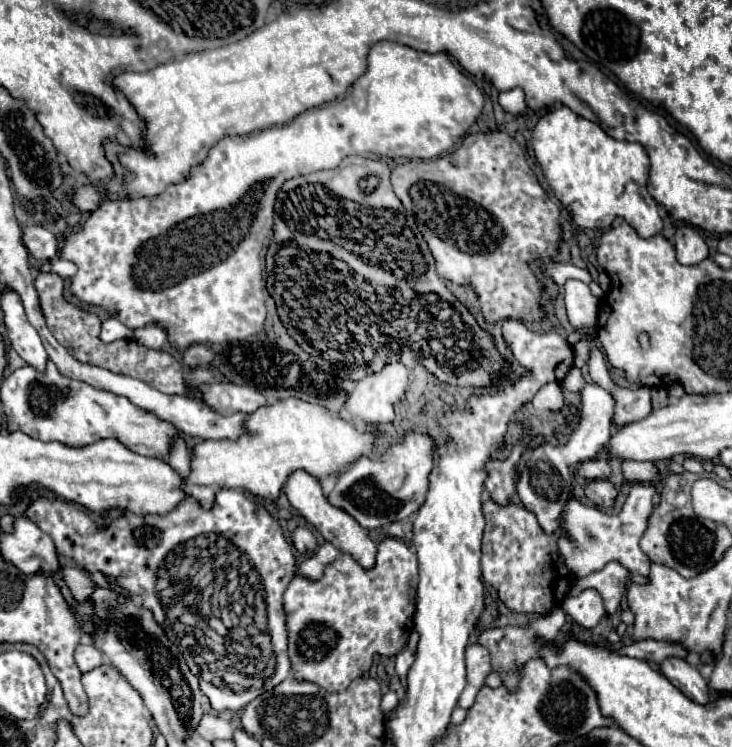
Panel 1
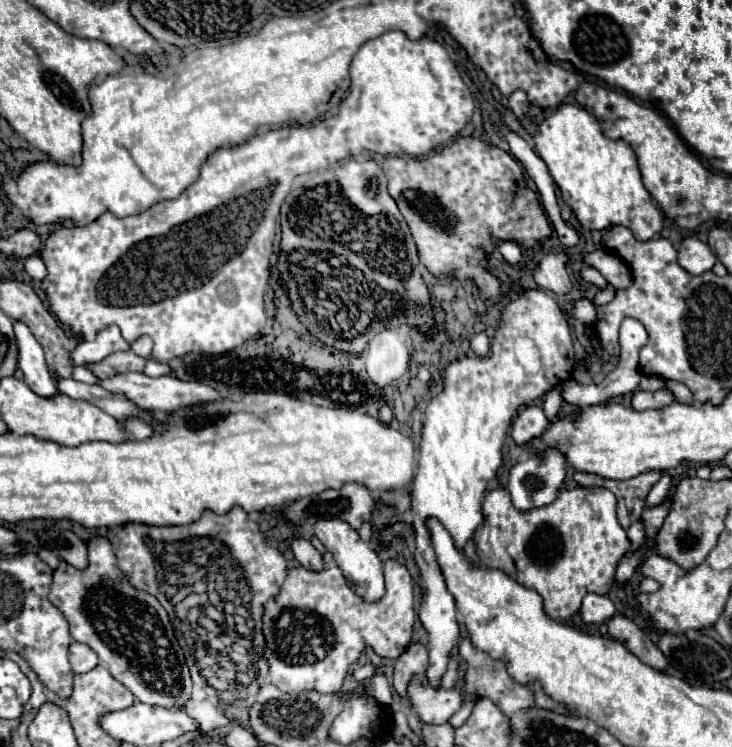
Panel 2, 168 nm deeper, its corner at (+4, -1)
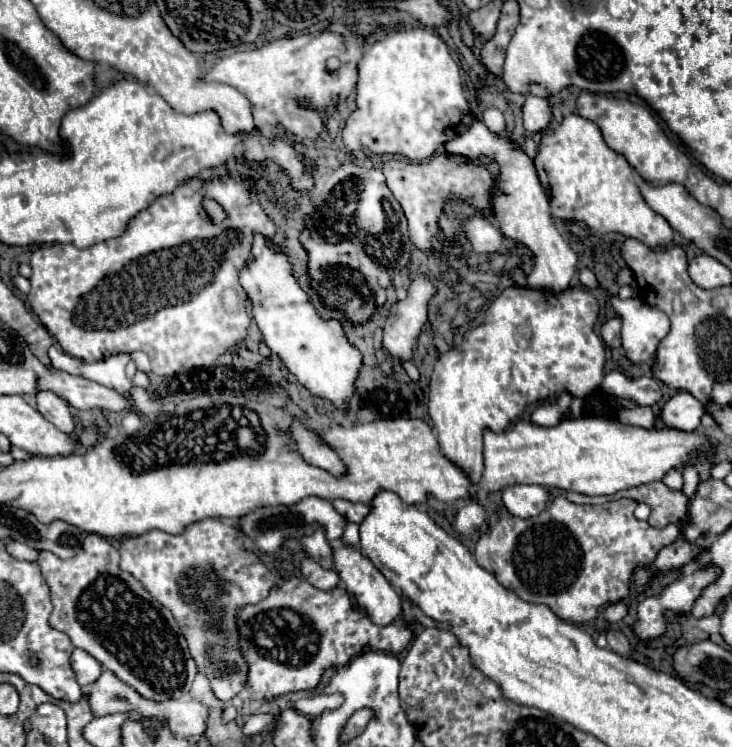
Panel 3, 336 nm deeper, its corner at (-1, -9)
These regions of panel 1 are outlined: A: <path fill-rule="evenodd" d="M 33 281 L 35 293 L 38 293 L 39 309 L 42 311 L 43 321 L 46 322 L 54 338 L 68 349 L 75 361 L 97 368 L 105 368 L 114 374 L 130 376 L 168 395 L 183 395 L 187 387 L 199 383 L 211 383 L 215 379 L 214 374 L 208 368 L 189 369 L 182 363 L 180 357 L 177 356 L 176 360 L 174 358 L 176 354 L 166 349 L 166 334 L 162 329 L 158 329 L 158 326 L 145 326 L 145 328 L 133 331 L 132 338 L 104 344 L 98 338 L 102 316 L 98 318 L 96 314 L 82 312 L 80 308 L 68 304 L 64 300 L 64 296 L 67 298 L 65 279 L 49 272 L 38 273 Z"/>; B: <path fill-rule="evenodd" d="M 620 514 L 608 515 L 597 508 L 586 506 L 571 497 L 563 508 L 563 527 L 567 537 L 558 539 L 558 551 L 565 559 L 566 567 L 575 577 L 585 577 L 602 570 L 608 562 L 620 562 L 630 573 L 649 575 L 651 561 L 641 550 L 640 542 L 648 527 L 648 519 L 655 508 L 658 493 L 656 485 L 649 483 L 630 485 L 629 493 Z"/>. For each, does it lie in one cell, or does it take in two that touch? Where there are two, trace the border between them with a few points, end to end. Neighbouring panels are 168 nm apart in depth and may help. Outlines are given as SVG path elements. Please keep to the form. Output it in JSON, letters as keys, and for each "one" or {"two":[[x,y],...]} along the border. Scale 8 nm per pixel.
{"A":{"two":[[132,337],[136,342],[146,347],[160,350],[166,349]]},"B":"one"}

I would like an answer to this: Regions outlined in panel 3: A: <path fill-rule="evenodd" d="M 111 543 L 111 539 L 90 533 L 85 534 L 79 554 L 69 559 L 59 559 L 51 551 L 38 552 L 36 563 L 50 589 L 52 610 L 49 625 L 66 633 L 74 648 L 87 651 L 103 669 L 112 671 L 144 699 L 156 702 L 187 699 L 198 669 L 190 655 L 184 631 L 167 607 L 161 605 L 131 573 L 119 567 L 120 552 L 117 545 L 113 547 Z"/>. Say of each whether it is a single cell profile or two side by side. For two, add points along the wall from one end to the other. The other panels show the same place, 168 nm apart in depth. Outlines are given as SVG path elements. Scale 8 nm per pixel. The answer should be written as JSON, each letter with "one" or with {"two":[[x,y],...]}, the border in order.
{"A":"one"}

